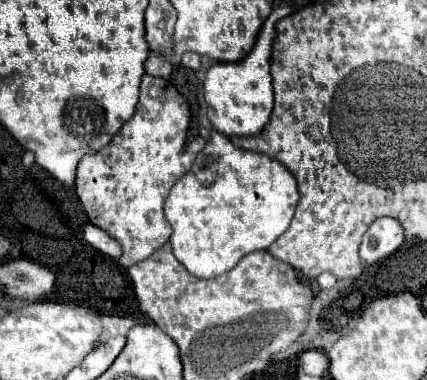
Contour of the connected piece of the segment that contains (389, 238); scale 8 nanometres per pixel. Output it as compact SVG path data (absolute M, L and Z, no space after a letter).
M379 217L363 235L359 257L365 265L373 265L379 259L385 259L391 253L395 253L403 241L405 241L403 225L397 219Z

